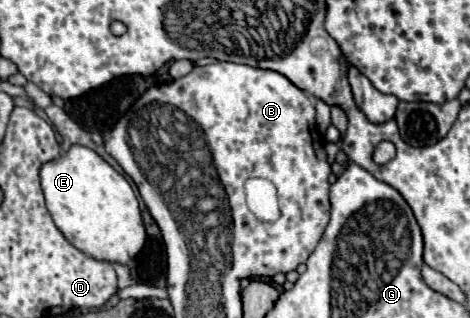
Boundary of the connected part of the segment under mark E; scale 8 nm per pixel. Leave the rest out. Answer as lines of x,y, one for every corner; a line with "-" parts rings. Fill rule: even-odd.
73,144
59,158
45,162
39,170
39,178
55,226
75,248
97,260
121,264
129,264
141,252
145,226
135,192
95,150

